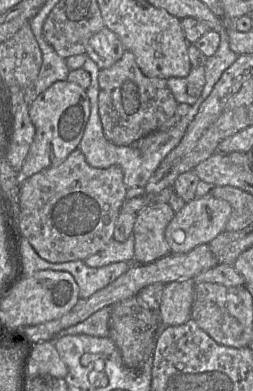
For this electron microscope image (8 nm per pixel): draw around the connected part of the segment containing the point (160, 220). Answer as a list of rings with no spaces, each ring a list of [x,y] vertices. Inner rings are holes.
[[[164,202],[151,203],[136,214],[134,263],[148,264],[170,254],[165,229],[174,214],[169,203]]]

